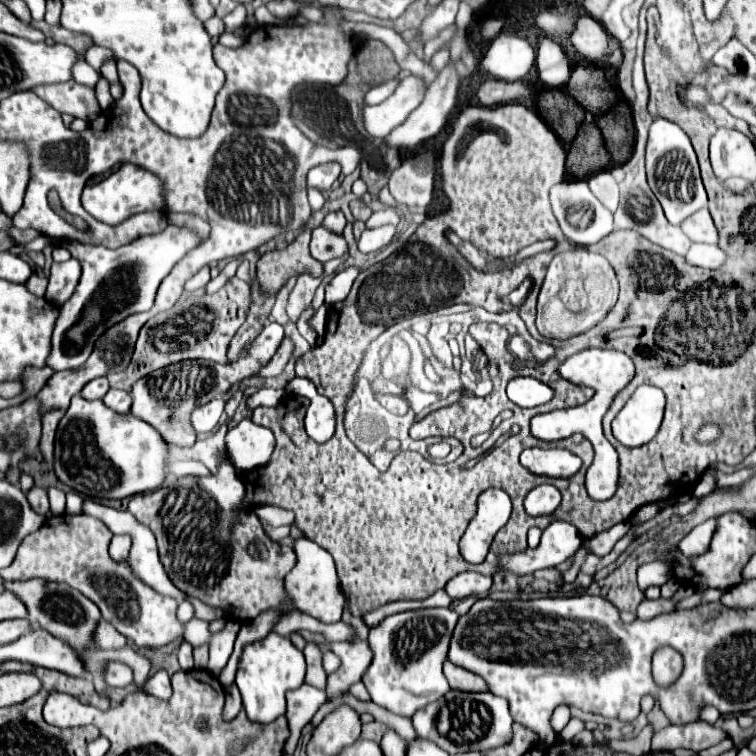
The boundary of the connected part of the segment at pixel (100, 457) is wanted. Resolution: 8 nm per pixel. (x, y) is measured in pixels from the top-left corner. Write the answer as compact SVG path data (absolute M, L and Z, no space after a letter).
M74 396L68 412L64 414L56 430L54 470L62 484L84 496L122 500L134 494L152 492L162 486L162 480L166 476L166 442L154 428L150 428L150 424L134 418L132 414L118 414L106 408L102 400L88 402L82 396Z

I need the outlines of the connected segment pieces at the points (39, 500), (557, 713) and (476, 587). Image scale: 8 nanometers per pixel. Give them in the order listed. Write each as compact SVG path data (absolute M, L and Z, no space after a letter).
M34 486L34 488L28 492L28 502L30 502L30 506L34 508L34 512L38 512L38 514L42 514L42 516L50 510L50 506L48 506L48 494L46 494L46 488Z
M558 706L558 708L554 710L552 718L550 718L550 724L552 724L554 732L558 734L558 732L562 732L562 728L568 724L568 720L570 720L570 710L568 710L568 706Z
M464 572L458 574L454 580L450 580L444 590L452 600L460 600L460 598L466 598L472 594L488 592L490 586L492 586L492 578L482 576L478 572Z

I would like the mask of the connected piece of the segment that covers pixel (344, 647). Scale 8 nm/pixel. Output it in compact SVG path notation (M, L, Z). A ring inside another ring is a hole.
M366 640L360 642L328 642L322 644L322 652L334 652L340 658L340 668L328 676L328 692L326 702L336 696L348 694L354 682L360 682L364 672L372 662L372 650Z

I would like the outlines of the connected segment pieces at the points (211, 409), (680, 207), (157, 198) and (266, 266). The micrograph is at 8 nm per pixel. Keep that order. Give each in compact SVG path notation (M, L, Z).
M214 398L214 400L198 406L198 408L192 412L192 416L190 416L190 422L192 422L194 430L196 430L198 434L208 434L208 432L212 432L212 430L218 426L218 420L220 420L220 416L222 416L222 412L224 412L224 404L226 404L226 402L224 402L222 398Z
M654 118L646 144L646 174L654 196L662 204L664 214L672 224L680 224L684 218L704 208L708 202L698 170L696 152L686 132L678 128L674 122L668 122L664 118Z
M122 164L116 172L112 172L106 180L94 184L94 186L88 186L84 188L82 192L82 206L100 222L104 224L118 224L118 222L124 222L126 218L130 218L132 214L138 214L138 212L150 212L150 210L164 210L164 186L162 186L162 180L136 166L136 164Z
M302 230L298 238L284 250L266 252L258 260L258 282L264 294L278 292L290 276L310 272L314 276L322 274L322 264L310 256L308 250L310 232Z

